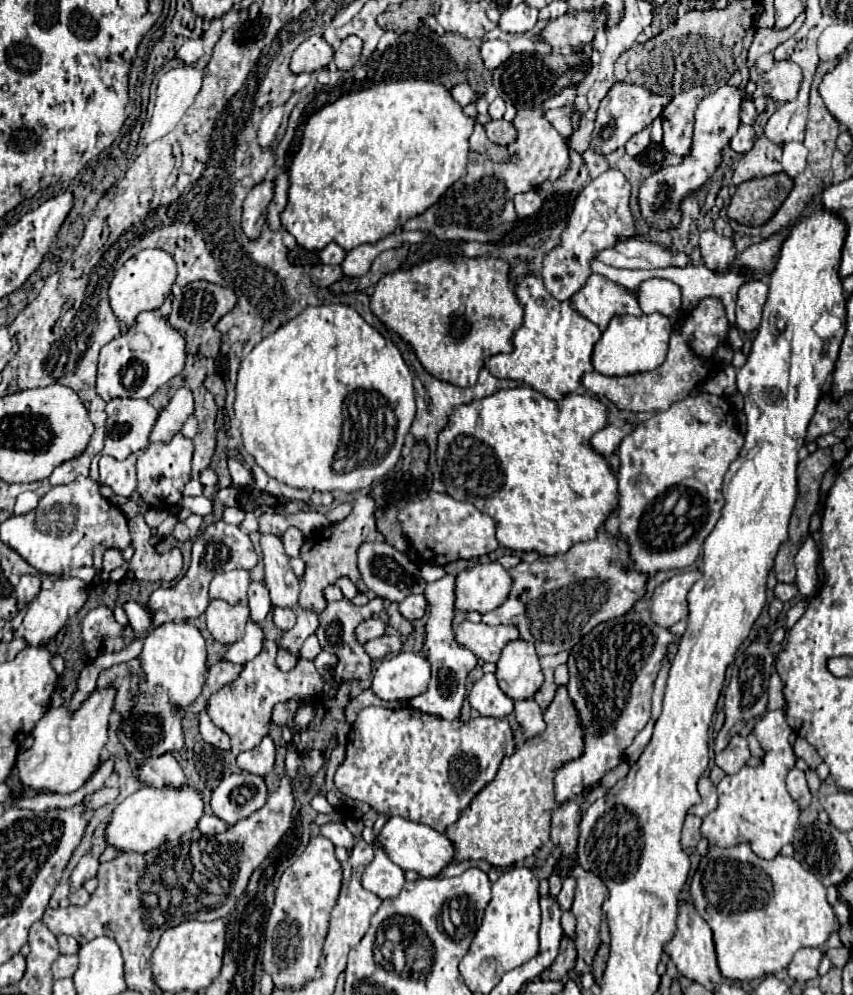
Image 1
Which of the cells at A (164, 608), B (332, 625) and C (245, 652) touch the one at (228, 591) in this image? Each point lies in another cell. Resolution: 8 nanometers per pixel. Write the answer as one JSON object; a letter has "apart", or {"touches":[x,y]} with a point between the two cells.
{"A":{"touches":[223,572]},"B":"apart","C":"apart"}

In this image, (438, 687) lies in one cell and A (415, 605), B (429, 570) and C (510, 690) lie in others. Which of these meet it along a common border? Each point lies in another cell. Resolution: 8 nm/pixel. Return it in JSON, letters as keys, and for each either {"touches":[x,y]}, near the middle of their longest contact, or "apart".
{"A":{"touches":[425,599]},"B":{"touches":[437,579]},"C":"apart"}

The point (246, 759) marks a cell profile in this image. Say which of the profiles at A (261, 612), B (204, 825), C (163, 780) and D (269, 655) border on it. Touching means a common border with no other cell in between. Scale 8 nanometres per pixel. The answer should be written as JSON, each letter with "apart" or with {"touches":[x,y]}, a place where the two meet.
{"A":"apart","B":"apart","C":"apart","D":{"touches":[252,747]}}

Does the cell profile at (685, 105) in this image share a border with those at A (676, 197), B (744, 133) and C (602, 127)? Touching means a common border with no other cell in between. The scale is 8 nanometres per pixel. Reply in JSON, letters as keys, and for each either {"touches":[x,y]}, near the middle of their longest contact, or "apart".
{"A":{"touches":[693,125]},"B":"apart","C":{"touches":[663,107]}}

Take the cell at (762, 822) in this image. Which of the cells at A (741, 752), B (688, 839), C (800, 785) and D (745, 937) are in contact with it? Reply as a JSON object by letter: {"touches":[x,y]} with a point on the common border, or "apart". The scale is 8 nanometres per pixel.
{"A":{"touches":[738,771]},"B":{"touches":[700,827]},"C":{"touches":[789,792]},"D":{"touches":[749,847]}}

